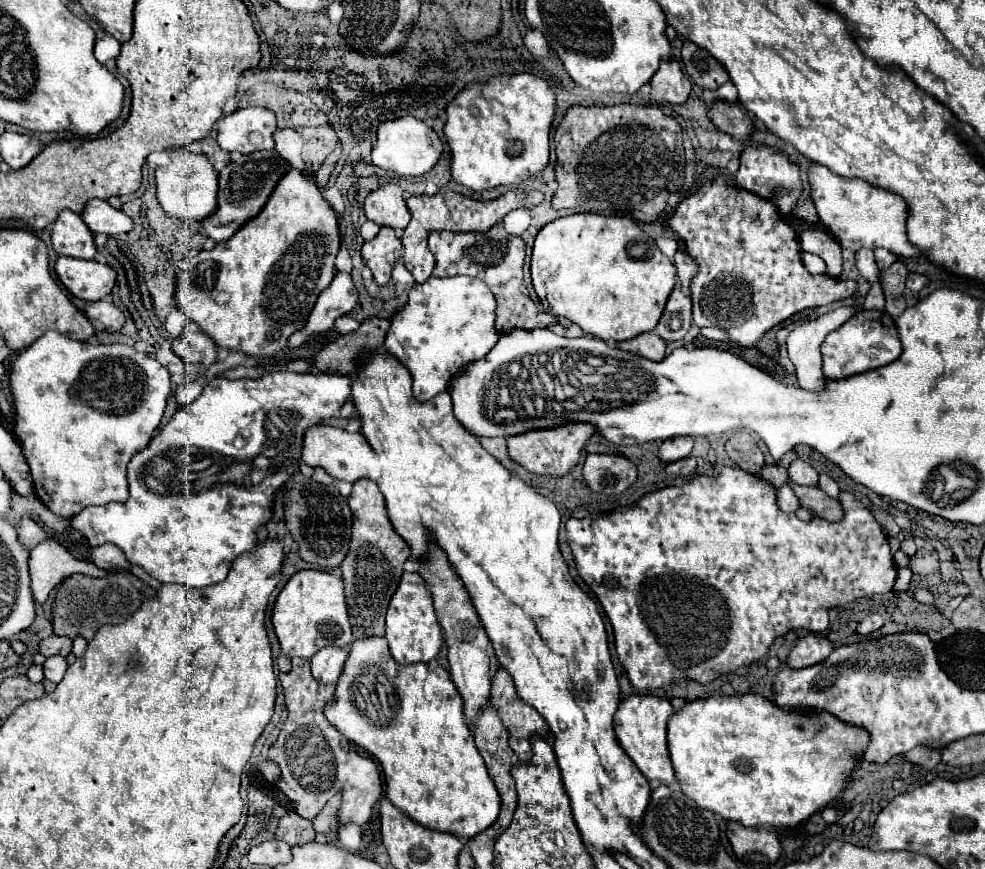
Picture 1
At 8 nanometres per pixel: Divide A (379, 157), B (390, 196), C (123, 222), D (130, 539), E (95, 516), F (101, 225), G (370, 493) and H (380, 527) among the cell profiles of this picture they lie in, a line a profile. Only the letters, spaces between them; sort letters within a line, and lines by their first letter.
A
B
C F
D E
G H

